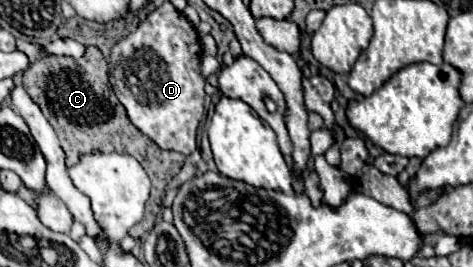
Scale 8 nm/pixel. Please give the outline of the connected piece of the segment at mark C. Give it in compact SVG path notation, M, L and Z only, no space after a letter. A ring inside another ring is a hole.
M87 46L85 54L81 58L45 56L41 60L33 62L23 72L23 86L25 86L27 94L31 96L31 100L41 108L45 118L55 128L55 132L61 140L61 148L67 154L67 166L75 164L83 154L119 152L119 148L141 160L149 178L153 180L153 190L151 190L149 202L145 206L145 218L139 224L135 224L129 232L129 236L139 242L139 238L155 226L155 216L161 210L161 196L165 194L165 186L175 176L175 170L181 170L185 156L179 152L161 150L151 138L147 138L141 130L137 130L131 124L123 104L119 104L119 100L109 84L107 60L101 54L101 50L95 46ZM153 174L165 174L165 176L157 178Z

